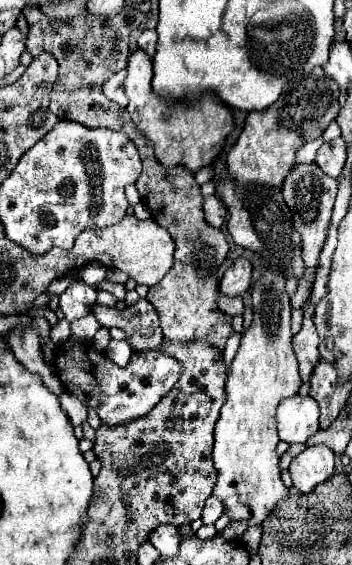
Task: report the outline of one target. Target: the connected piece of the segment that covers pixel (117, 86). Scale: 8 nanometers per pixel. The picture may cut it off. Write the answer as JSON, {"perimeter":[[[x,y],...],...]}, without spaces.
{"perimeter":[[[118,71],[104,85],[104,95],[108,95],[114,103],[118,103],[122,107],[128,105],[128,97],[124,93],[124,79],[126,79],[126,71]]]}

